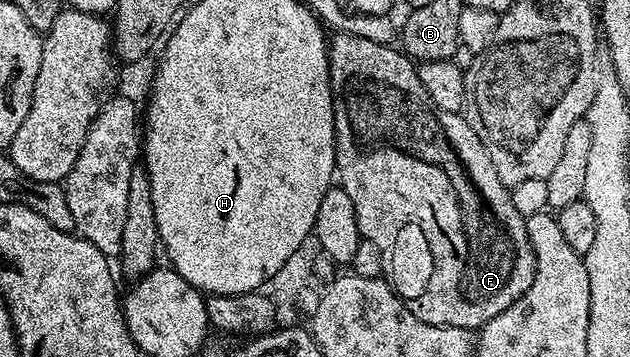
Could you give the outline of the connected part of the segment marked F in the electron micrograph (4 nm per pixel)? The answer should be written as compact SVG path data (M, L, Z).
M340 30L338 34L330 36L327 49L335 110L335 169L338 186L343 187L353 201L360 236L366 242L373 244L377 253L381 253L382 278L390 283L391 288L399 294L399 298L407 304L407 308L421 321L442 327L468 329L484 327L489 320L497 317L497 313L509 309L509 305L513 305L513 301L517 301L517 297L521 297L525 289L533 285L535 254L533 245L529 241L527 220L521 213L517 213L513 205L511 188L504 185L501 177L497 177L497 169L493 169L493 161L481 137L477 137L477 133L467 124L462 114L454 115L433 105L433 97L429 97L429 93L425 93L425 85L421 85L416 64L402 50L385 43L368 41L366 37L357 37L345 30Z

